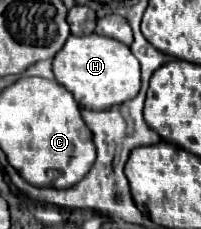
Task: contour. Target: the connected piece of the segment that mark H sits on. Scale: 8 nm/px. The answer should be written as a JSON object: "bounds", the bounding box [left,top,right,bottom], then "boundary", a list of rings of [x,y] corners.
{"bounds":[53,36,141,110],"boundary":[[[69,36],[61,52],[53,58],[55,80],[67,88],[79,106],[87,110],[107,110],[137,96],[141,88],[139,60],[131,54],[129,46],[105,36]]]}

